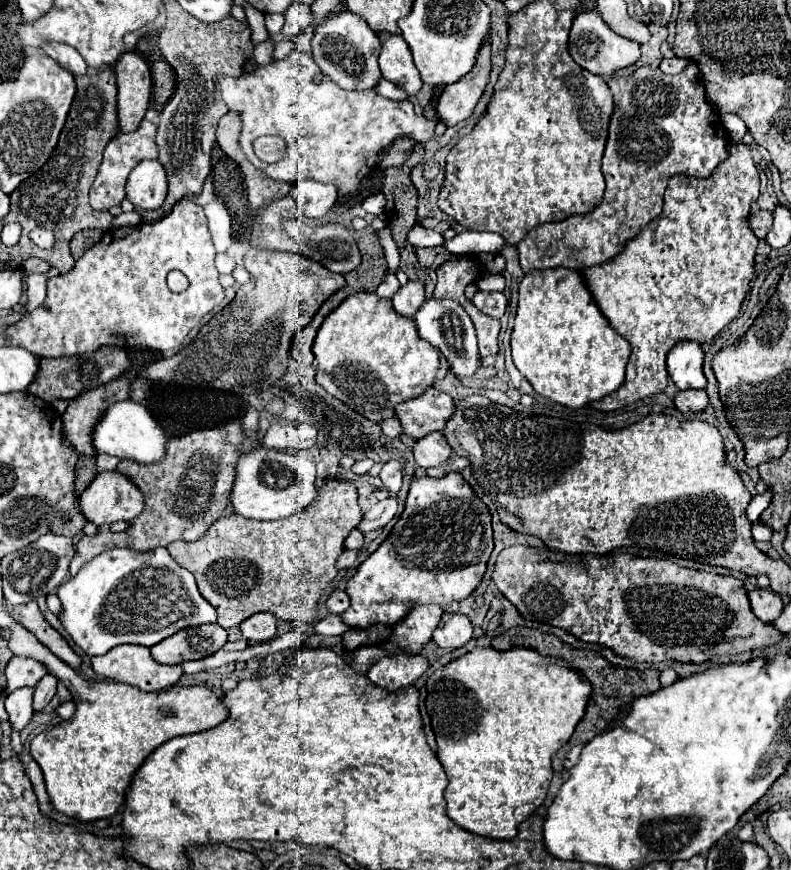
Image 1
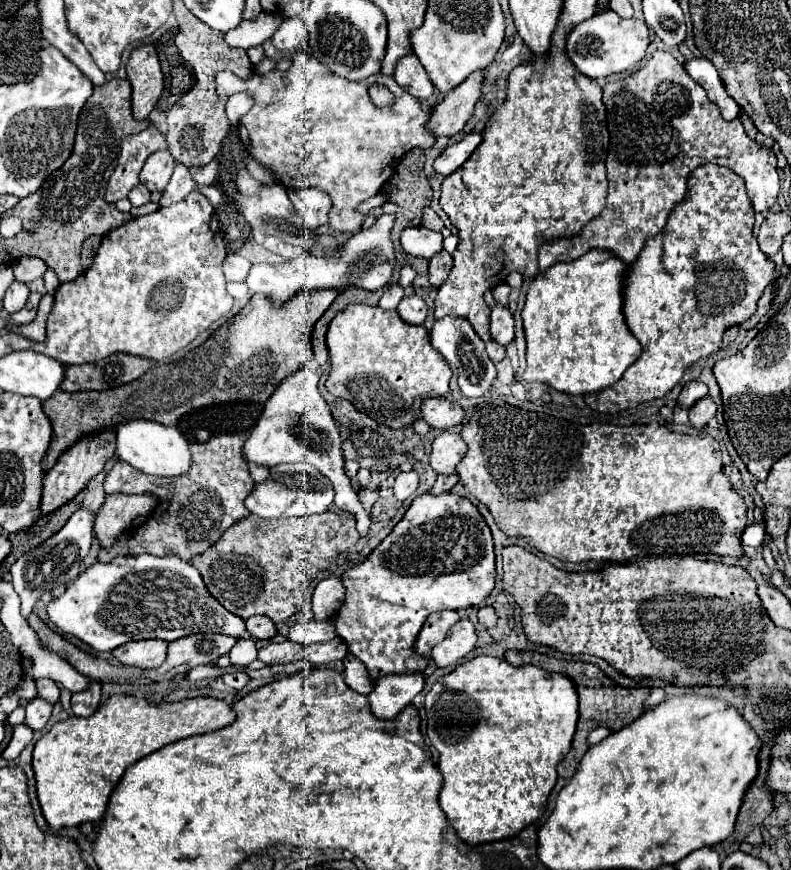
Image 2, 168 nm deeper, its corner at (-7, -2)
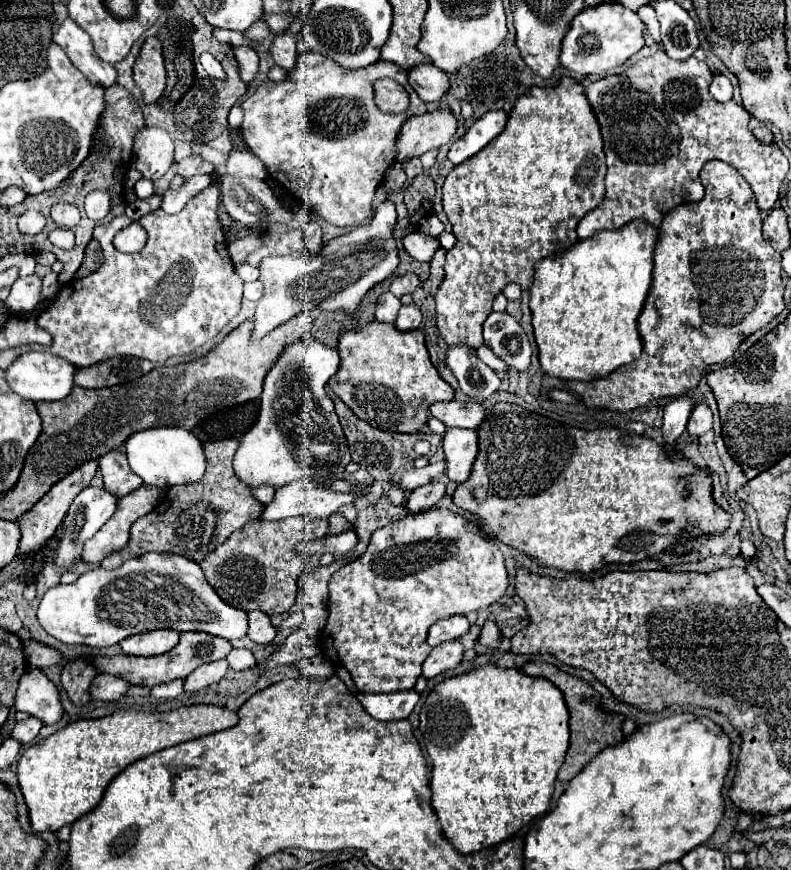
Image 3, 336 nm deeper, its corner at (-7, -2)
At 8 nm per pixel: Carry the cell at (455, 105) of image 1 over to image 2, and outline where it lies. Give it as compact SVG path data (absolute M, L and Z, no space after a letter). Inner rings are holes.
M484 69L474 71L466 81L462 81L456 89L452 89L440 105L430 115L428 129L440 137L454 137L458 135L468 119L474 113L474 107L480 99L480 87L484 83Z

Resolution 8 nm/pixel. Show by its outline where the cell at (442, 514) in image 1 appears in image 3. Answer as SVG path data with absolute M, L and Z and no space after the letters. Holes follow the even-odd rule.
M430 509L376 529L368 549L336 571L328 589L328 621L320 633L322 653L350 673L360 693L394 693L416 685L422 663L432 651L426 643L430 625L444 617L490 607L506 593L508 573L504 555L482 529L448 509Z

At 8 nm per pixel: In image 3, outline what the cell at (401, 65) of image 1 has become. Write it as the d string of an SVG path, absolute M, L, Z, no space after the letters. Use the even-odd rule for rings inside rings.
M430 63L410 69L408 83L414 87L418 97L426 103L428 101L438 101L450 87L448 75L444 71L440 71L438 67L432 67Z

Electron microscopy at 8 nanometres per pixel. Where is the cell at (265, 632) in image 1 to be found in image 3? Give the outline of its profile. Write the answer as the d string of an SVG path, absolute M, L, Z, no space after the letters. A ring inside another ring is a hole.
M250 611L248 613L248 639L254 643L270 643L276 637L276 629L270 623L270 617L262 611Z

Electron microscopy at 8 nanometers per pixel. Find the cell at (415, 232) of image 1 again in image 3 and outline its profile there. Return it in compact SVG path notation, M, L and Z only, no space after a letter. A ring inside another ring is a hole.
M414 231L404 237L404 249L412 259L428 263L432 259L432 255L440 249L440 243L430 235Z

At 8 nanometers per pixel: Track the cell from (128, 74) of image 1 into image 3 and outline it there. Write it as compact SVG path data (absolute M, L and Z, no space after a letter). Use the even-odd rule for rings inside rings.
M148 37L134 63L134 81L142 89L144 103L154 103L166 87L166 69L162 45L156 37Z

